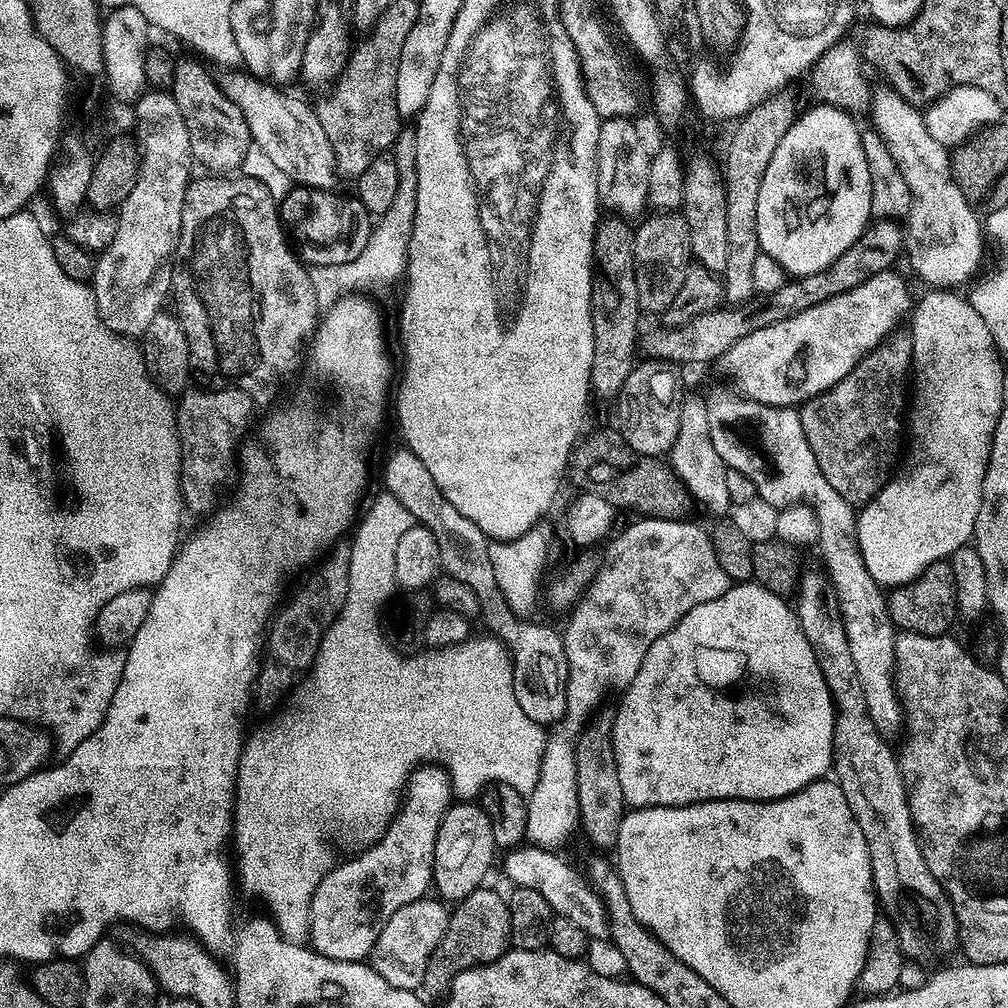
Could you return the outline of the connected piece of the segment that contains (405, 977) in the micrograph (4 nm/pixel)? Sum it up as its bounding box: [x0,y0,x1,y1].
[370,899,449,992]

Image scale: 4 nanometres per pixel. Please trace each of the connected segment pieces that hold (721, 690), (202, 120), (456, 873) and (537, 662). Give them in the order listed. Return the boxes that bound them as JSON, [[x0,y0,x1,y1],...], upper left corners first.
[[610,583,836,808],[170,59,249,174],[432,802,498,902],[479,582,568,726]]

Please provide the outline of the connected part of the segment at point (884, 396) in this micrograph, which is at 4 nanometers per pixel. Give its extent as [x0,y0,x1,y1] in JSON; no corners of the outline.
[798,331,912,506]

